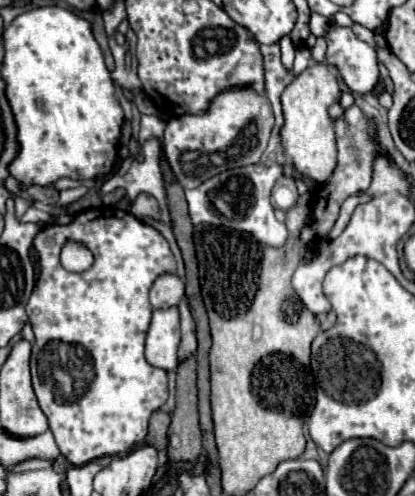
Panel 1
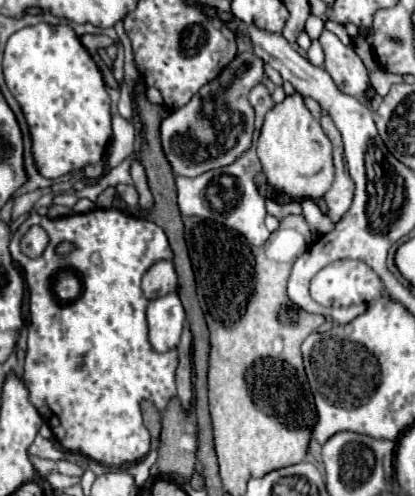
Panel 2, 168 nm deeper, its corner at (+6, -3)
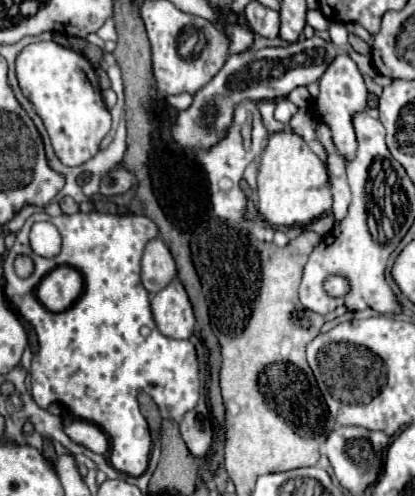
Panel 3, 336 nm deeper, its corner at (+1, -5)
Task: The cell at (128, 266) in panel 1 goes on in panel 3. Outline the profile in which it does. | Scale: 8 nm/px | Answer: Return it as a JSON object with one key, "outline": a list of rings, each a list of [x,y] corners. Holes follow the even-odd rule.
{"outline":[[[91,211],[61,217],[35,213],[25,221],[3,261],[5,295],[15,311],[33,325],[39,339],[39,353],[31,363],[31,395],[35,403],[43,409],[59,403],[73,417],[99,425],[109,437],[109,463],[133,477],[145,473],[151,451],[149,427],[137,403],[139,391],[145,391],[157,403],[161,417],[171,419],[181,419],[199,399],[195,347],[189,341],[159,335],[151,315],[149,293],[139,279],[145,245],[157,237],[157,225],[149,217],[135,213],[111,215]],[[35,221],[49,221],[59,229],[63,247],[57,257],[43,259],[31,255],[27,237]],[[19,255],[29,255],[35,263],[35,271],[27,279],[19,277],[13,269],[13,261]],[[59,265],[75,267],[85,279],[85,289],[73,307],[53,313],[37,301],[33,291]]]}

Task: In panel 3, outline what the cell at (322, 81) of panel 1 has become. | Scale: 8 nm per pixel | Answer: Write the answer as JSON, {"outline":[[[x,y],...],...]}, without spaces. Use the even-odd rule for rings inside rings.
{"outline":[[[281,129],[269,137],[269,143],[261,155],[259,175],[259,213],[273,225],[307,225],[323,213],[331,211],[333,195],[331,181],[325,161],[319,159],[309,147],[309,143],[297,135],[293,129]]]}

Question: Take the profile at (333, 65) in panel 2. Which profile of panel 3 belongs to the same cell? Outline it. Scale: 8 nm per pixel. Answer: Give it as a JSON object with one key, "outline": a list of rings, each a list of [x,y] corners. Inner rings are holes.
{"outline":[[[343,53],[343,55],[337,55],[329,65],[329,69],[323,73],[323,77],[319,79],[319,87],[321,87],[321,93],[319,93],[319,99],[315,101],[315,113],[321,117],[321,121],[325,121],[331,127],[333,141],[339,153],[345,159],[351,159],[351,155],[355,155],[355,131],[351,127],[351,115],[355,111],[363,111],[367,105],[365,79],[357,63]]]}

